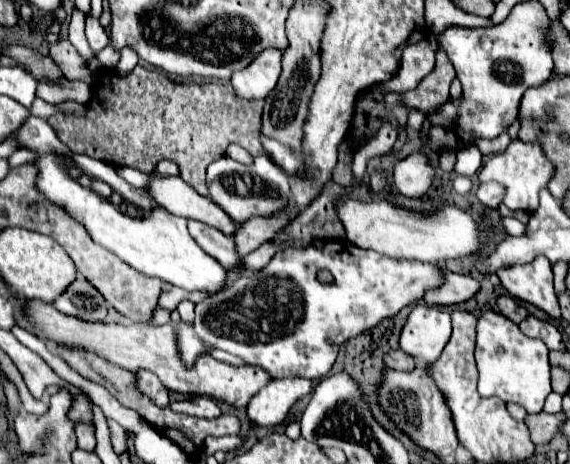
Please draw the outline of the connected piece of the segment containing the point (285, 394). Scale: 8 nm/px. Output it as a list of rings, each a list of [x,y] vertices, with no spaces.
[[[271,380],[247,406],[249,418],[259,426],[281,424],[291,406],[313,390],[309,380]]]

